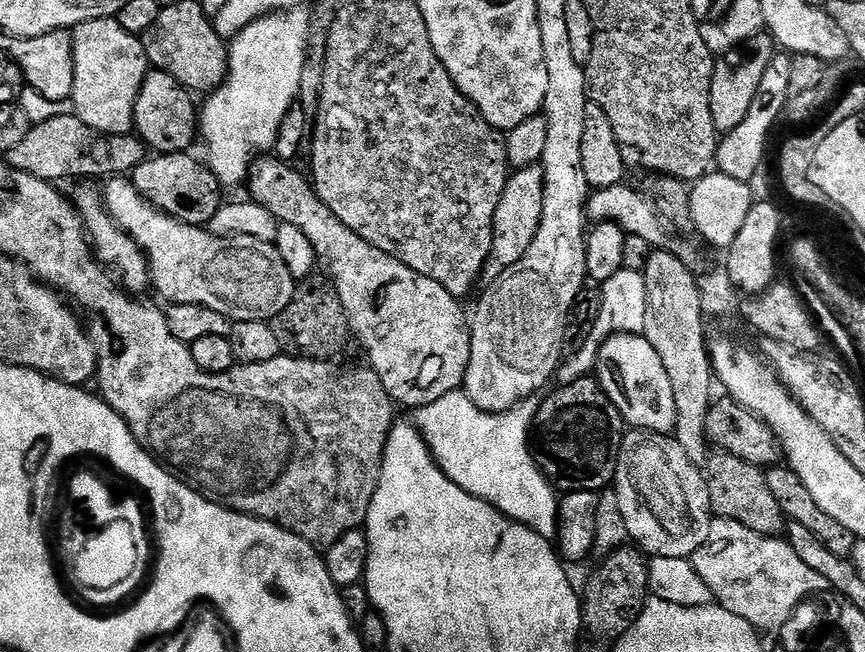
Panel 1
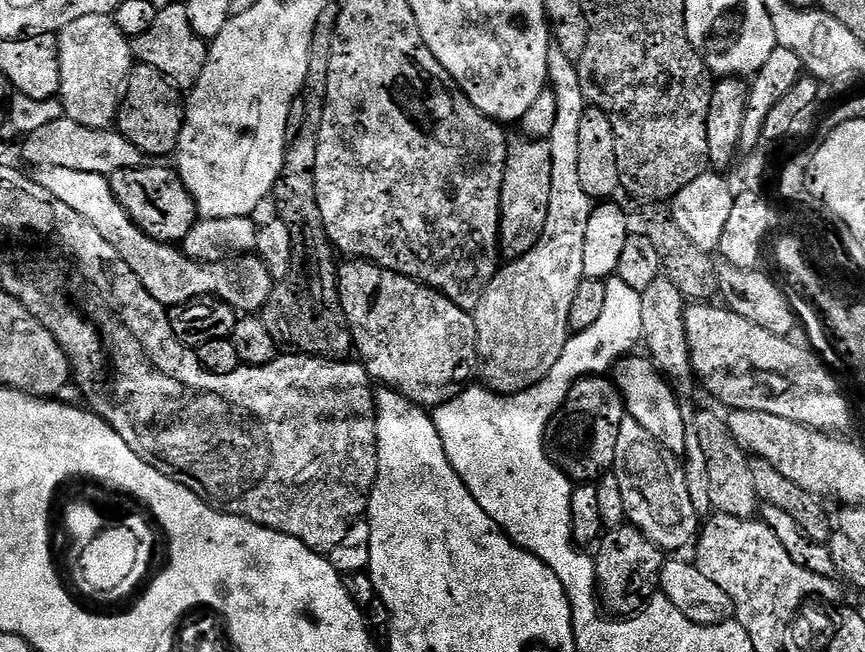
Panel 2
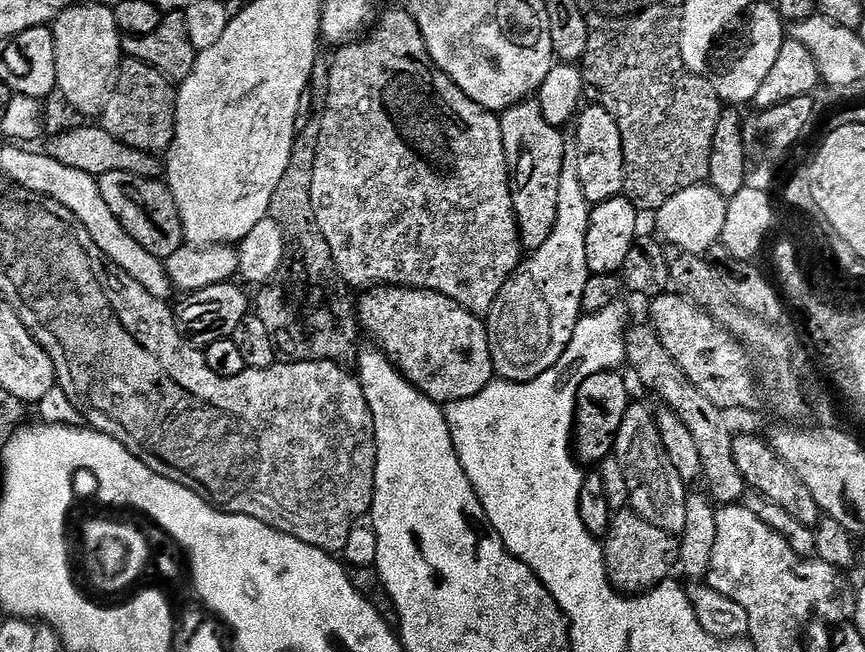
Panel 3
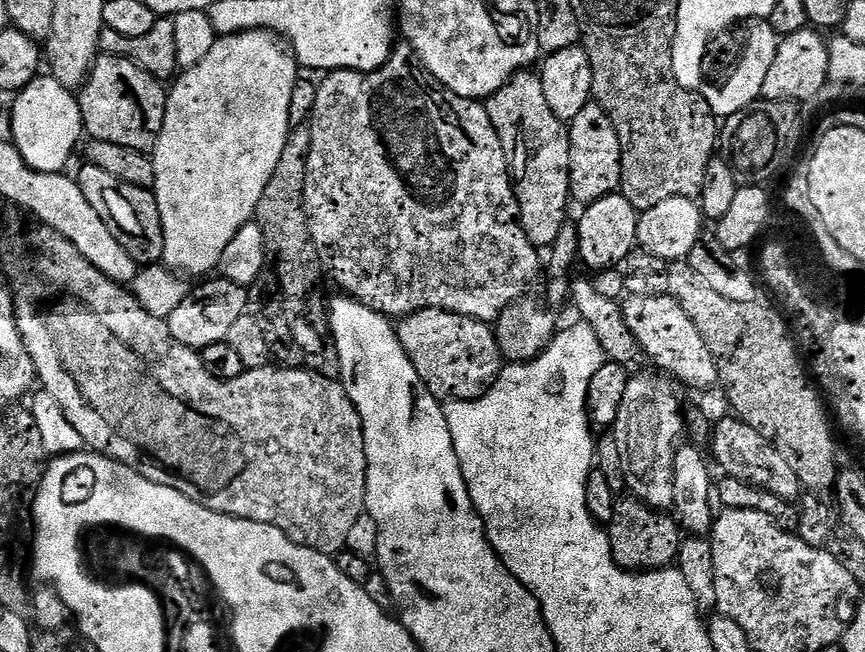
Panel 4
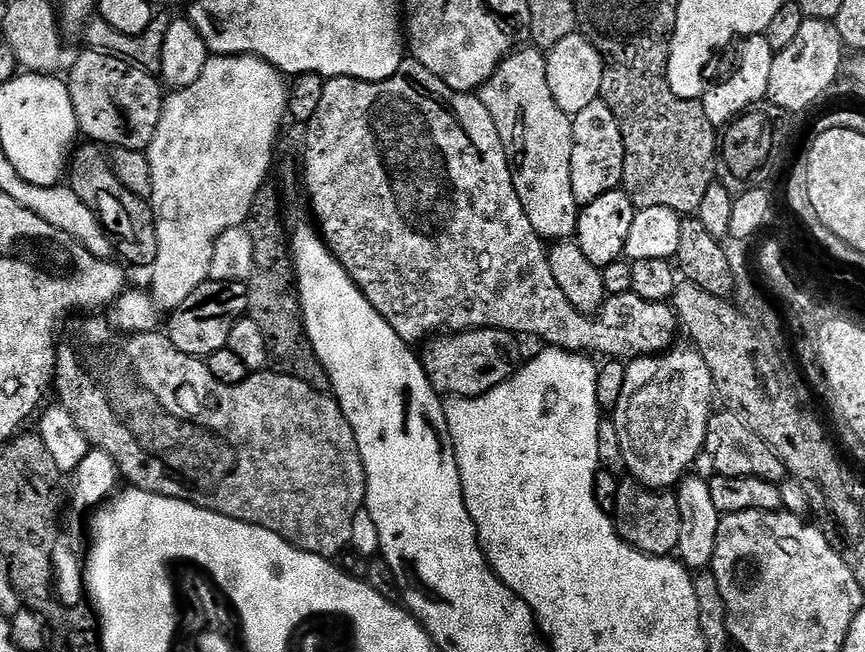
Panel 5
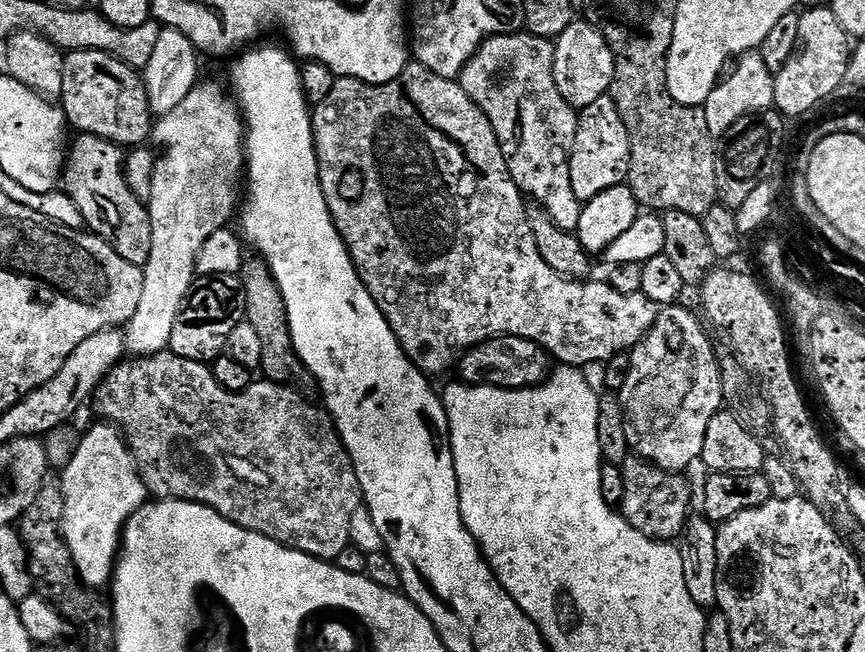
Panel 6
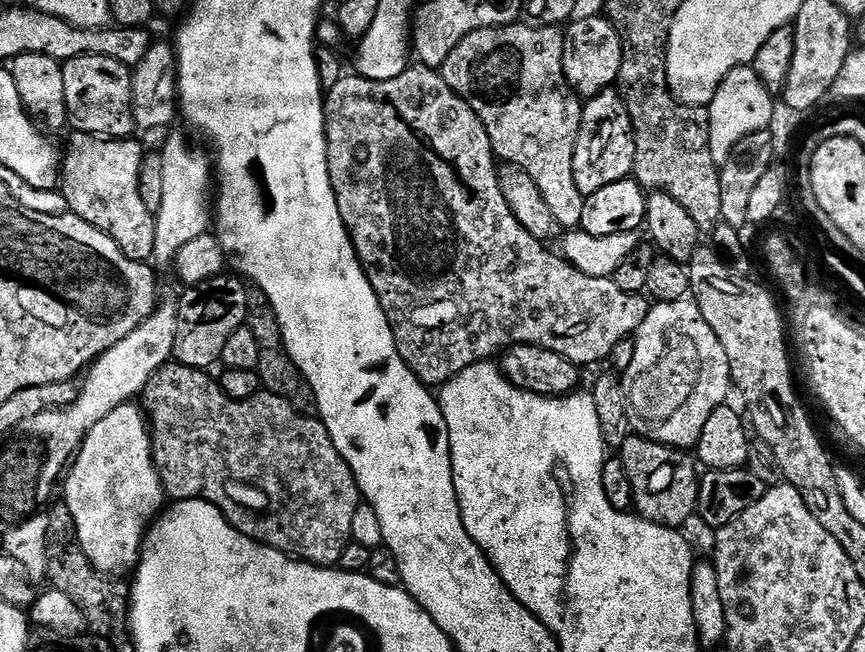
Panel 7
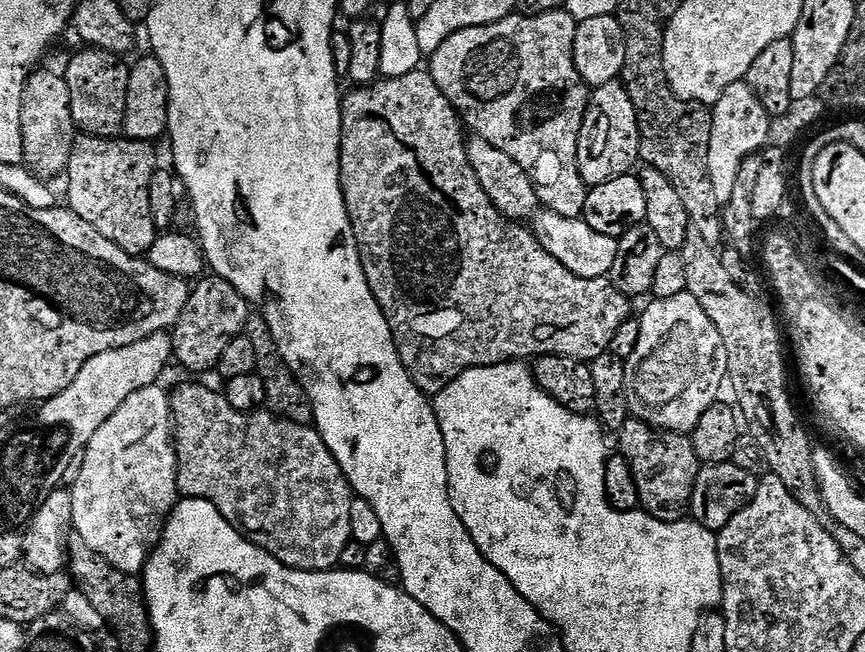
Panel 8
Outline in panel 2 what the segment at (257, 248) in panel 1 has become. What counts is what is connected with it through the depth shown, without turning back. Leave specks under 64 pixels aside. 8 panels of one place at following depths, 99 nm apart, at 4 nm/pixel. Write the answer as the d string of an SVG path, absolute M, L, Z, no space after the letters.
M39 169L40 185L58 202L66 202L74 214L82 214L98 234L102 234L118 250L118 254L130 266L142 286L157 302L165 306L183 306L201 298L215 298L226 302L240 314L256 314L270 298L274 283L266 266L255 254L241 254L235 258L224 258L214 264L201 264L184 255L179 247L163 244L150 238L126 214L126 210L114 198L108 177L98 174L82 174L82 170Z

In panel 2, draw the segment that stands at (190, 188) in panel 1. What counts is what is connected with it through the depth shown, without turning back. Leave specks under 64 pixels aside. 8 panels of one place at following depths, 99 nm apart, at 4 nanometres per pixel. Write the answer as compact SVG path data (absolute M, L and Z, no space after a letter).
M171 167L168 168L131 168L118 170L108 177L108 184L118 203L126 210L126 214L150 238L163 244L175 245L190 234L190 230L198 223L198 213L194 198L180 181L180 175Z

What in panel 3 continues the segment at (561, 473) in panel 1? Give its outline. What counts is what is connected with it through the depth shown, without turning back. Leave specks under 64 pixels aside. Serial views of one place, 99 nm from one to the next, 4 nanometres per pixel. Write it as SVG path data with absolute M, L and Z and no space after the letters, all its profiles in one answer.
M616 370L599 372L586 378L586 382L582 382L578 390L574 421L574 452L581 465L598 466L613 455L616 435L630 403L628 384L619 376L620 374Z

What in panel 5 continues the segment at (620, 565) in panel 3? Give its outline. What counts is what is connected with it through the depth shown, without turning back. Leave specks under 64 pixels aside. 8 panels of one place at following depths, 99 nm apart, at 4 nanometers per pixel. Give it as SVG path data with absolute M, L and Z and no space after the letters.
M624 478L618 486L614 523L623 540L639 552L647 556L672 556L682 531L682 514L671 491L647 488L634 479Z

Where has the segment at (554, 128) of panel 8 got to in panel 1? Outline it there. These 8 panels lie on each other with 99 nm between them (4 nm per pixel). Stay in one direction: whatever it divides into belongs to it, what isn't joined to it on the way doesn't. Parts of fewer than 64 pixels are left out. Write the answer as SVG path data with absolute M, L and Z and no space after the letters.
M531 164L528 168L515 169L509 175L506 186L502 190L502 198L498 198L498 210L494 210L492 219L492 245L484 263L484 270L480 274L479 283L487 286L493 284L503 272L514 262L518 262L530 250L530 242L534 240L534 234L538 232L538 226L542 220L542 198L544 197L544 170L540 164Z

